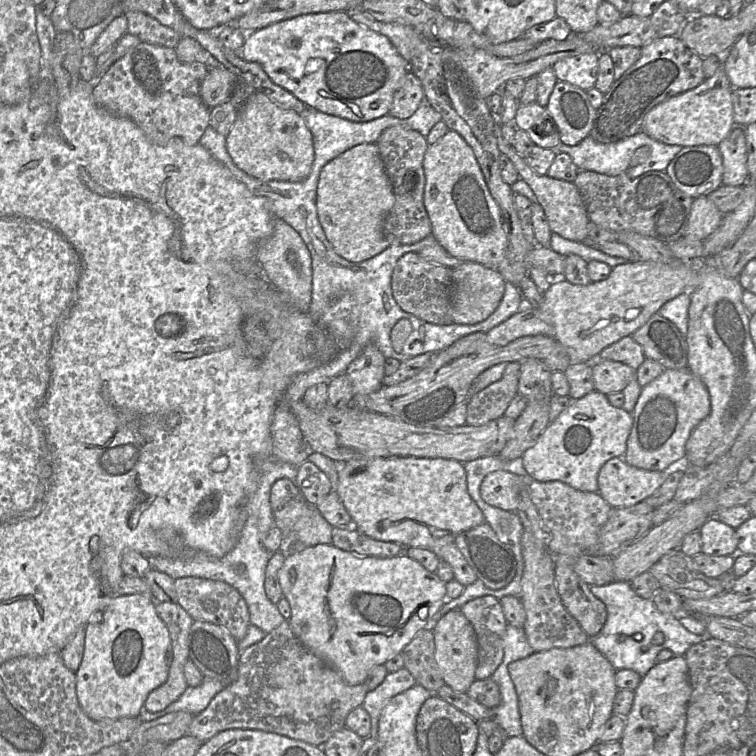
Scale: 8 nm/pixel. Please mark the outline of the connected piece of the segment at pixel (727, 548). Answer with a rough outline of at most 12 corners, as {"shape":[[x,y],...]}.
{"shape":[[716,517],[700,528],[701,551],[738,554],[736,529]]}

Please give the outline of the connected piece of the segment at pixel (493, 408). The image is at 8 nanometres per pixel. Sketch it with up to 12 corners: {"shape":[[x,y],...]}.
{"shape":[[519,362],[470,396],[466,425],[504,415],[518,393]]}

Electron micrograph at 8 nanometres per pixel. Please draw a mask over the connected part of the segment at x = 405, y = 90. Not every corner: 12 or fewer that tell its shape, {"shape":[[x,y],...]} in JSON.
{"shape":[[408,71],[389,113],[409,118],[425,98],[420,79]]}

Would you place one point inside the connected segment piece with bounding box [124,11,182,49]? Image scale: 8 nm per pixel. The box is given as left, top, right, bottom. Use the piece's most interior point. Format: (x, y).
(148, 29)

